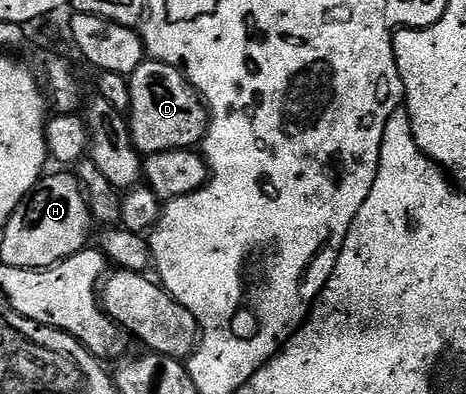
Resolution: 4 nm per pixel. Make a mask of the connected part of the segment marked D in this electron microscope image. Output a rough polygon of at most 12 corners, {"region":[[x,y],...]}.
{"region":[[146,60],[128,75],[142,155],[196,147],[211,121],[181,71]]}

